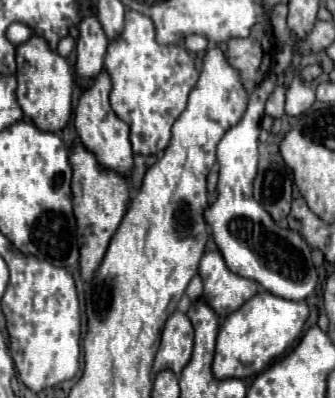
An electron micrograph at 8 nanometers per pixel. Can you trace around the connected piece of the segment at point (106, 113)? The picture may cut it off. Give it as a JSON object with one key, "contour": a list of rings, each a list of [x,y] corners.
{"contour":[[[105,71],[99,73],[99,77],[95,79],[91,89],[85,89],[77,111],[75,111],[75,129],[77,135],[83,143],[83,147],[87,151],[93,151],[93,155],[97,155],[97,161],[101,163],[101,167],[105,169],[113,169],[119,175],[125,175],[131,171],[133,167],[133,151],[131,151],[131,143],[129,143],[129,125],[123,123],[111,109],[109,105],[109,93],[111,93],[111,81],[109,75]]]}

